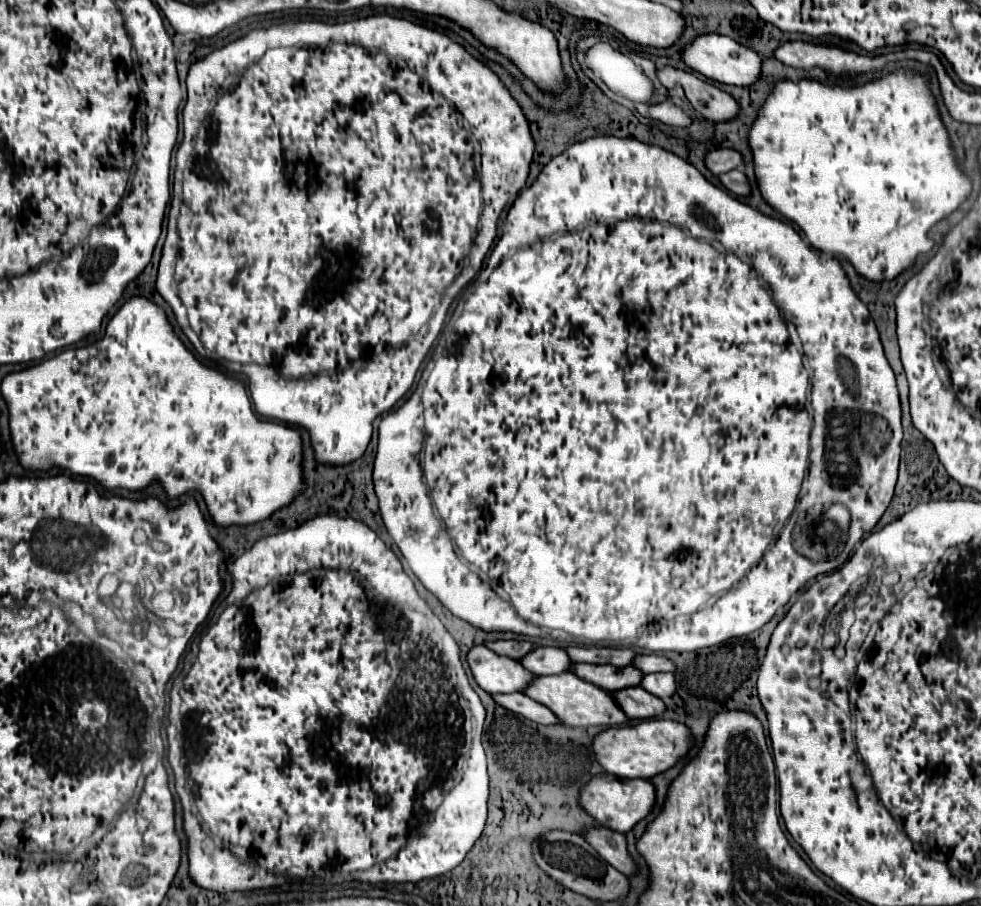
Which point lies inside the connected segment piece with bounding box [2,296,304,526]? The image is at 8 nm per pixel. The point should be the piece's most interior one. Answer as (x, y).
(136, 405)

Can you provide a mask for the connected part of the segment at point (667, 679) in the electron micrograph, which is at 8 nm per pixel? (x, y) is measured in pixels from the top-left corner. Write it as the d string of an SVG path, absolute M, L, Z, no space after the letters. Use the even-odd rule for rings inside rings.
M644 674L640 686L650 694L658 696L660 700L668 700L676 690L676 682L672 674Z

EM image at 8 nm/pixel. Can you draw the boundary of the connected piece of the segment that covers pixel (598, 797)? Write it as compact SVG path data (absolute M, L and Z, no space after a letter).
M598 774L598 778L592 778L586 786L582 786L578 802L582 802L582 810L586 810L586 814L590 814L600 826L624 834L652 810L654 786L648 780L624 780L610 774Z

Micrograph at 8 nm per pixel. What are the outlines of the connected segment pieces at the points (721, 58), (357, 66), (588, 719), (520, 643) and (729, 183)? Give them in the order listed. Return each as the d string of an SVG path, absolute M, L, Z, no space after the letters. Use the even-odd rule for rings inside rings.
M720 34L696 36L690 44L686 44L686 48L682 50L680 56L692 70L704 74L706 78L710 78L714 82L722 82L722 84L750 86L756 82L756 78L760 74L760 56L754 50L734 42L728 36L720 36Z
M382 14L350 20L344 24L306 22L300 18L278 23L270 28L258 28L248 32L246 36L194 62L188 70L188 100L182 110L184 140L176 154L176 170L182 172L176 173L174 177L173 198L170 202L172 206L168 217L178 218L178 232L166 236L166 244L170 246L164 244L162 248L156 290L168 302L178 326L200 356L210 358L207 352L204 354L206 348L212 354L211 358L226 371L245 377L246 365L252 366L256 363L258 366L274 366L274 370L278 370L278 374L282 374L284 378L280 386L248 386L256 412L262 418L280 420L296 428L306 428L316 462L328 466L344 466L366 454L366 448L372 440L372 422L382 412L394 408L396 402L402 400L414 384L420 364L424 362L426 354L434 346L444 326L444 318L434 318L434 310L438 310L446 288L462 274L464 264L466 284L482 268L484 256L488 254L498 234L498 220L502 212L518 198L520 190L526 184L536 142L530 132L530 122L522 112L522 106L504 86L500 76L494 74L484 62L476 60L462 44L450 40L446 34L408 22L404 18ZM342 44L356 44L362 46L366 52L342 52ZM320 86L342 86L342 96L336 94L336 98L332 90L322 90L324 110L316 110L310 98L306 100L302 96L320 94ZM474 142L482 146L480 168L474 160ZM176 240L178 250L182 250L182 258L178 258L178 252L166 252L166 248L174 248L172 244L176 244Z
M572 672L566 674L554 674L554 676L536 676L526 690L522 690L528 698L534 698L536 702L542 702L546 708L550 708L564 726L618 726L628 722L626 714L614 704L610 694L586 680L580 680Z
M494 640L494 642L486 642L486 646L496 654L504 654L514 660L522 658L532 650L532 642L526 642L526 640Z
M732 170L732 172L726 172L726 174L720 174L718 176L720 184L730 190L732 194L738 194L738 196L746 196L750 192L750 186L748 186L748 180L744 176L744 172L740 170Z

